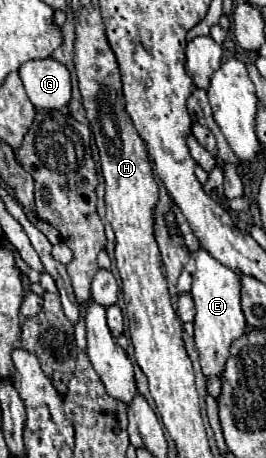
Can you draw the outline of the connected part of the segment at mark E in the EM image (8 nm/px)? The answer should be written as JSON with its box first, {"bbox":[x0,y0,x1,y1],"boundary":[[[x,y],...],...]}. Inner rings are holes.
{"bbox":[191,248,245,398],"boundary":[[[197,248],[191,252],[195,258],[195,270],[191,296],[195,302],[195,346],[199,350],[199,362],[203,368],[203,374],[207,378],[207,390],[215,398],[221,394],[221,372],[225,366],[225,360],[229,356],[229,346],[235,338],[239,338],[245,332],[245,316],[241,312],[241,280],[239,274],[231,268],[217,262],[205,248]]]}

